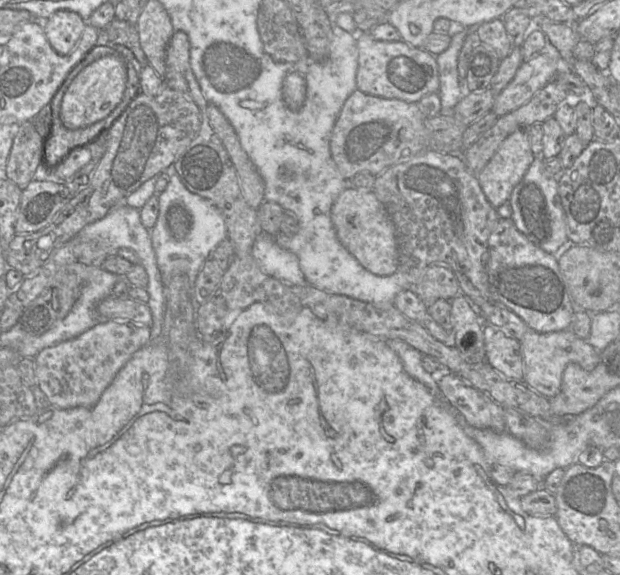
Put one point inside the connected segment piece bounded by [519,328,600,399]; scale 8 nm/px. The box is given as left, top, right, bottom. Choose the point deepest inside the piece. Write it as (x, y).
(546, 355)

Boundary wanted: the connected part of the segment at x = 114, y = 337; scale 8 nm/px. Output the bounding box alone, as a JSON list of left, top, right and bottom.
[34,321,150,409]

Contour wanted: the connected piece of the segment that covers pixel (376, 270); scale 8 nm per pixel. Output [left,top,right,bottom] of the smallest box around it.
[331,186,399,276]

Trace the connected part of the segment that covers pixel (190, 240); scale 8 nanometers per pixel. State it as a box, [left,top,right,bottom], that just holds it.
[150,164,227,292]

